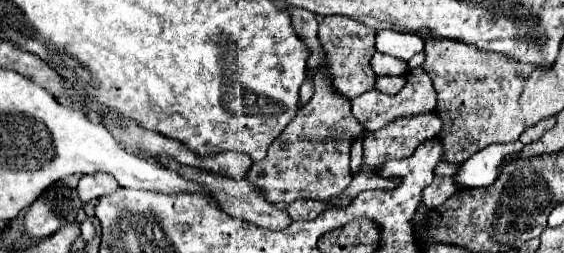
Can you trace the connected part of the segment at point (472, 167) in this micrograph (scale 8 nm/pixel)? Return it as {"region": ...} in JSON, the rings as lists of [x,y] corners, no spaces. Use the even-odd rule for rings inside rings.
{"region":[[[520,141],[514,143],[492,143],[486,149],[480,149],[468,161],[462,163],[462,167],[456,173],[456,181],[462,187],[488,187],[496,181],[500,169],[502,169],[502,159],[512,153],[520,151],[524,145]]]}

